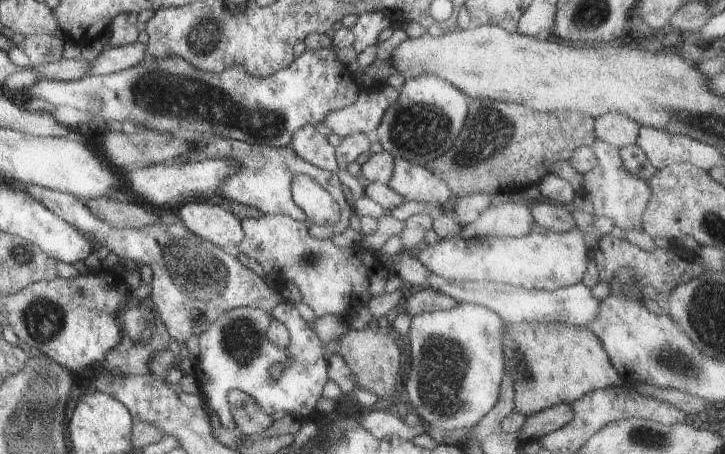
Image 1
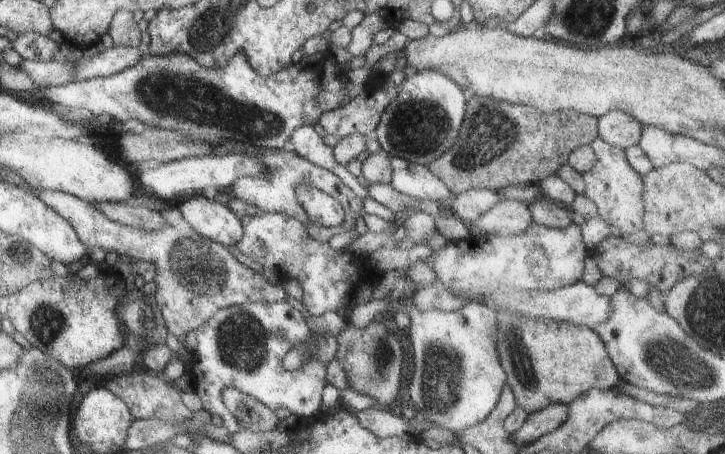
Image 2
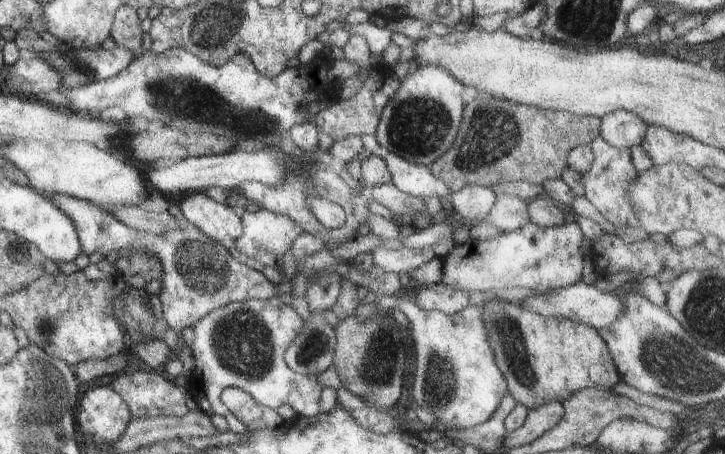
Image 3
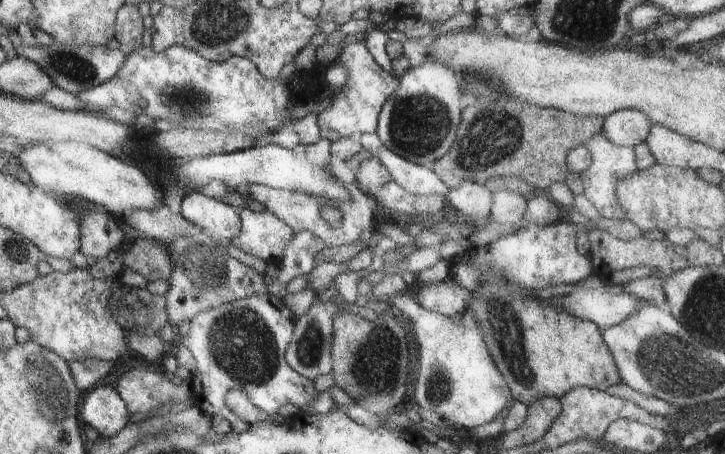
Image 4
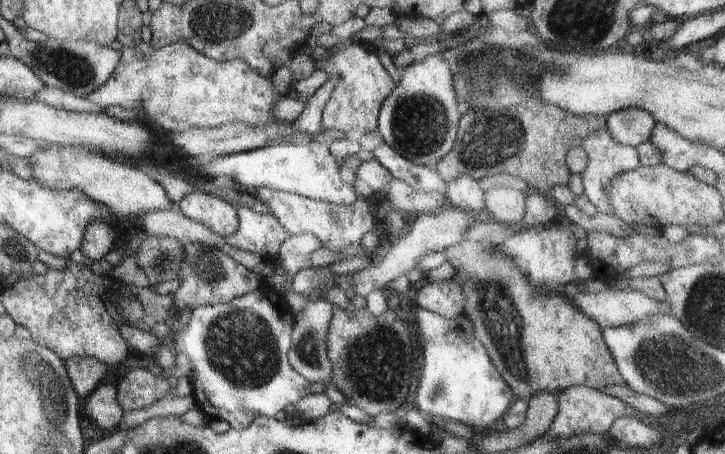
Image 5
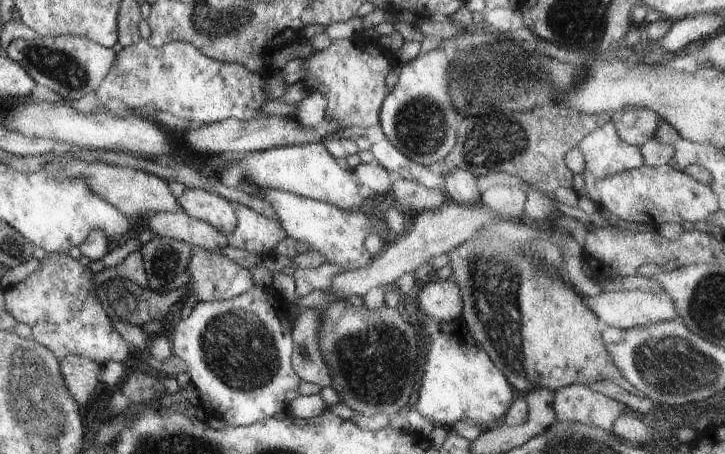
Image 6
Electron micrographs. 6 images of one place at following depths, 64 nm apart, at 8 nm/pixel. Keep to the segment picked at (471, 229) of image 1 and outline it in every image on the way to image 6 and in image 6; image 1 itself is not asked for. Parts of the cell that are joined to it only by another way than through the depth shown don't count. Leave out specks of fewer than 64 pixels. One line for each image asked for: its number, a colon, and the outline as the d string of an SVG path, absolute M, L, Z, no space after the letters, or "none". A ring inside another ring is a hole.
2: M499 200L471 224L471 238L475 238L475 236L479 238L481 234L511 236L511 234L523 232L531 224L533 224L533 218L531 218L527 204L523 204L519 200Z
3: M499 194L483 222L489 222L489 224L497 226L505 234L515 232L515 230L523 228L525 224L529 224L527 202L521 200L521 198L509 196L509 194Z
4: M497 190L491 194L491 212L487 220L497 224L519 224L525 214L525 206L527 206L527 200L523 194Z
5: M489 188L483 190L483 204L489 210L489 218L507 226L517 224L525 214L525 194L511 188Z
6: M491 186L481 194L479 202L499 212L505 220L523 220L525 198L527 194L517 186Z

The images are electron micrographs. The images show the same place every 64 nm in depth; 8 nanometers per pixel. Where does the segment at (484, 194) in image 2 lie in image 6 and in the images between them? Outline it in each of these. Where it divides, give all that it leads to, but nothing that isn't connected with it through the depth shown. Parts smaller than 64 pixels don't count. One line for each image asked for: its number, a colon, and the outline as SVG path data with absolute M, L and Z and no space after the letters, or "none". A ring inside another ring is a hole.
3: M467 184L457 192L449 194L451 198L451 206L455 210L457 216L461 216L465 220L465 224L473 226L485 220L485 216L489 214L491 206L495 204L495 192L487 186L473 186Z
4: M461 182L445 196L453 206L455 214L465 218L467 222L475 224L487 222L487 216L491 212L491 192L485 186L477 182Z
5: M457 174L447 182L447 190L443 192L445 198L451 202L451 206L471 212L481 212L485 208L483 204L483 188L479 182L467 174Z
6: M447 170L443 174L443 192L457 204L477 204L481 194L477 190L477 176L469 170Z

